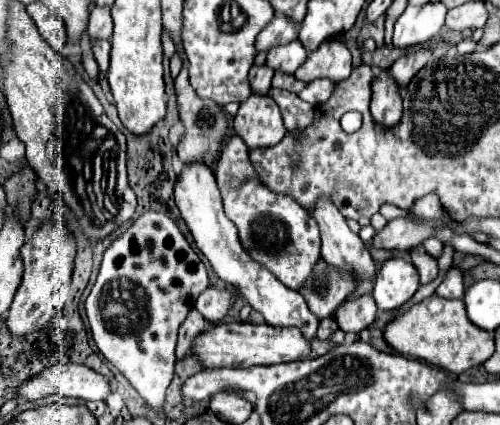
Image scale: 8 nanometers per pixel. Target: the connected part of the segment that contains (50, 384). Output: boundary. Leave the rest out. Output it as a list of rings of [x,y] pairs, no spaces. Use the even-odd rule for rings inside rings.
[[[54,364],[44,370],[44,374],[28,378],[28,382],[20,386],[16,398],[34,402],[50,394],[62,394],[80,400],[104,400],[110,394],[110,386],[108,378],[88,366]]]

